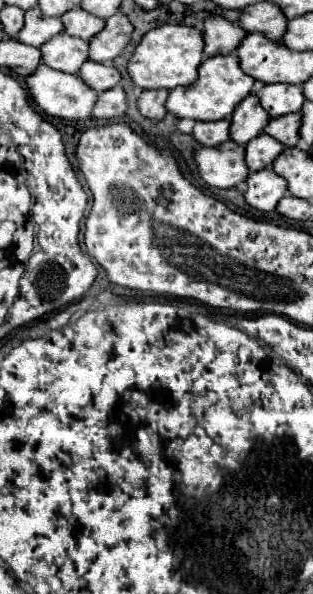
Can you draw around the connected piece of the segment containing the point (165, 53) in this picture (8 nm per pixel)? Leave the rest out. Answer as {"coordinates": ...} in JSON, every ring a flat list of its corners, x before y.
{"coordinates":[[163,24,149,30,137,44,133,56,127,62,127,72,133,86,141,90,165,88,173,90,177,86,189,86,197,80,197,68,203,60,203,34,191,26]]}

